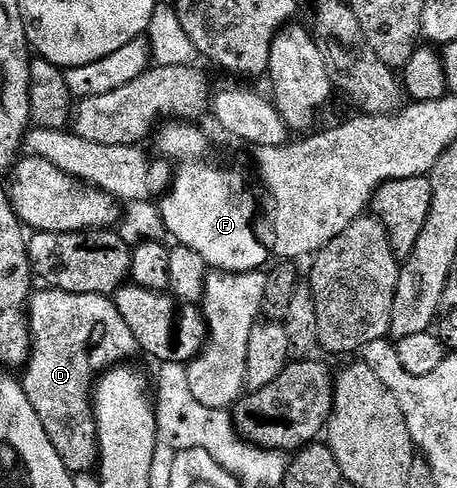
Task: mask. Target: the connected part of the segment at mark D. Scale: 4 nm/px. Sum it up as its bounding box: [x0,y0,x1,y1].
[23,288,139,472]

